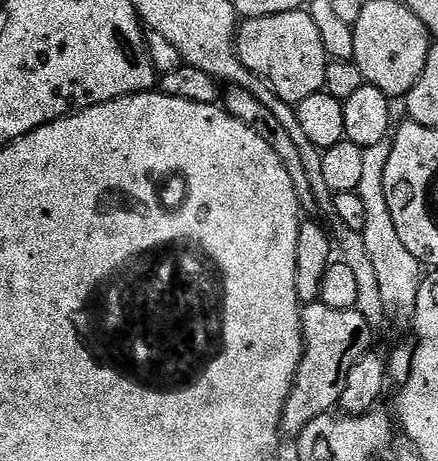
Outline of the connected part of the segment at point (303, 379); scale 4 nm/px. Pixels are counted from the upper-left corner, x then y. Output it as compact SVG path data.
M308 302L302 307L303 315L303 359L299 361L299 371L295 374L295 383L287 397L283 409L284 435L299 435L317 416L330 414L345 392L349 372L359 359L372 349L371 333L373 327L366 322L365 316L358 310L329 308L324 302Z

